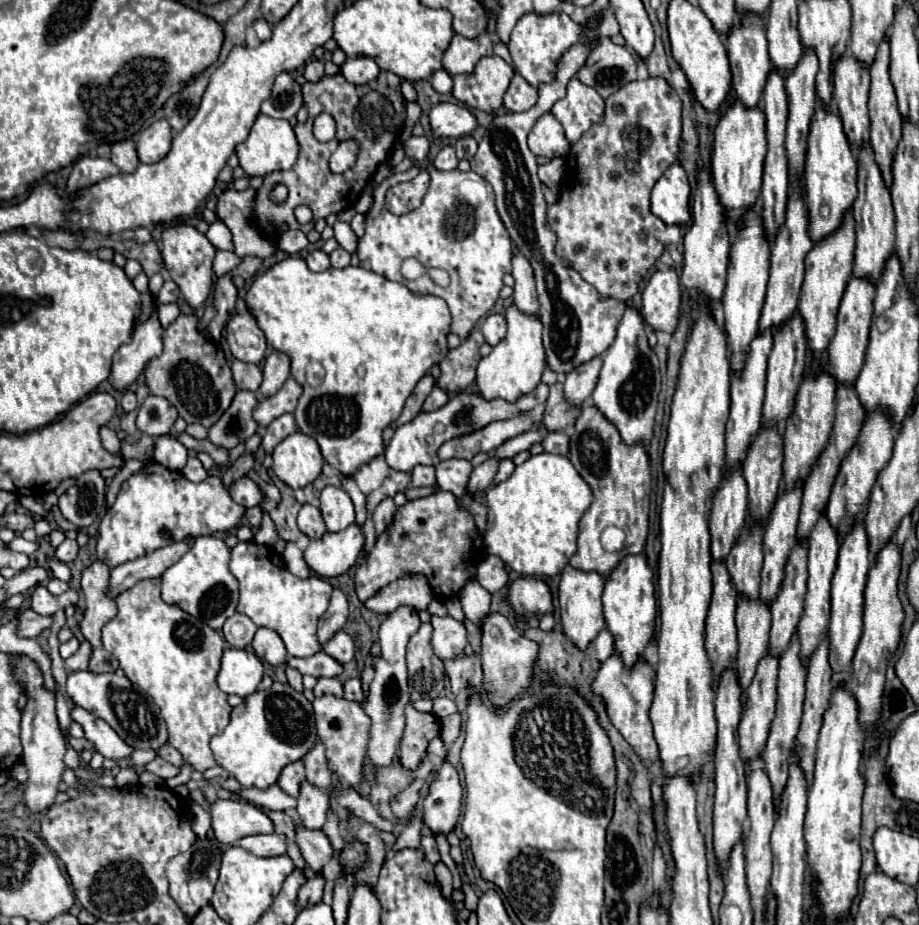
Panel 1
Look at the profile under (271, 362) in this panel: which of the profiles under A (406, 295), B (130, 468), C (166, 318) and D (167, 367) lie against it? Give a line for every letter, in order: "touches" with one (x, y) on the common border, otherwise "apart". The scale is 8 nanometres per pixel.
A: touches (286, 355)
B: apart
C: apart
D: apart

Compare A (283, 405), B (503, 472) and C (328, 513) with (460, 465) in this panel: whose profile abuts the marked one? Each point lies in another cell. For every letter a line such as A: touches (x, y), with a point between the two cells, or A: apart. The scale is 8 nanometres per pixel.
A: apart
B: apart
C: apart

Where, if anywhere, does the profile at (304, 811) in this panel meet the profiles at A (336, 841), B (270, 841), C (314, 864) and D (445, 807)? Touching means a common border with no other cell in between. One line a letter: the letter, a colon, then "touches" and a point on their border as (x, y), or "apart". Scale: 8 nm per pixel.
A: touches (325, 818)
B: apart
C: touches (309, 828)
D: apart

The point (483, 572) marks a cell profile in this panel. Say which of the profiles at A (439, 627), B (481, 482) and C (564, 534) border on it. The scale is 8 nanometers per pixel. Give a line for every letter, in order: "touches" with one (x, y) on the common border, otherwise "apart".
A: apart
B: apart
C: touches (497, 556)

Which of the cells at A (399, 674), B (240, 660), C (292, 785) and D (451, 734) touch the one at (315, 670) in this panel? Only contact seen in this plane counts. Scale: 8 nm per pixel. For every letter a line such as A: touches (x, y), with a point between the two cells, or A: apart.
A: apart
B: apart
C: apart
D: apart

